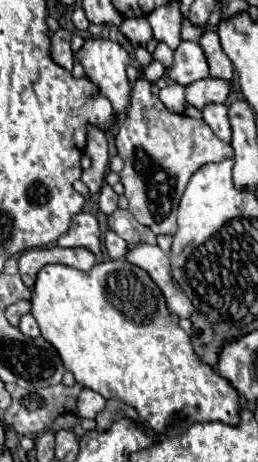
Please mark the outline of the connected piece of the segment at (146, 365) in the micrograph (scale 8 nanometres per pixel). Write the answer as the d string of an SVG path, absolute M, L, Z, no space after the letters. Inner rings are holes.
M116 259L116 261L100 261L96 263L90 271L80 271L80 269L74 269L74 267L68 267L68 265L46 265L38 271L38 277L36 277L36 283L32 287L32 299L30 299L30 313L34 315L34 319L38 321L40 325L40 331L42 331L42 337L58 351L64 367L68 371L72 371L74 379L78 383L82 383L84 387L100 393L104 399L120 399L128 405L132 405L140 419L152 427L156 433L164 433L164 429L170 425L170 421L174 419L176 413L180 413L182 417L186 417L186 423L194 423L194 421L222 421L222 423L228 423L228 425L236 425L238 423L238 411L240 411L240 405L238 405L238 393L236 389L232 389L232 385L228 381L224 381L210 365L202 363L196 353L192 351L192 345L190 345L190 335L178 327L178 317L170 315L168 307L166 307L166 301L160 293L160 289L156 287L156 283L148 277L148 273L144 273L140 267L128 263L126 259Z

